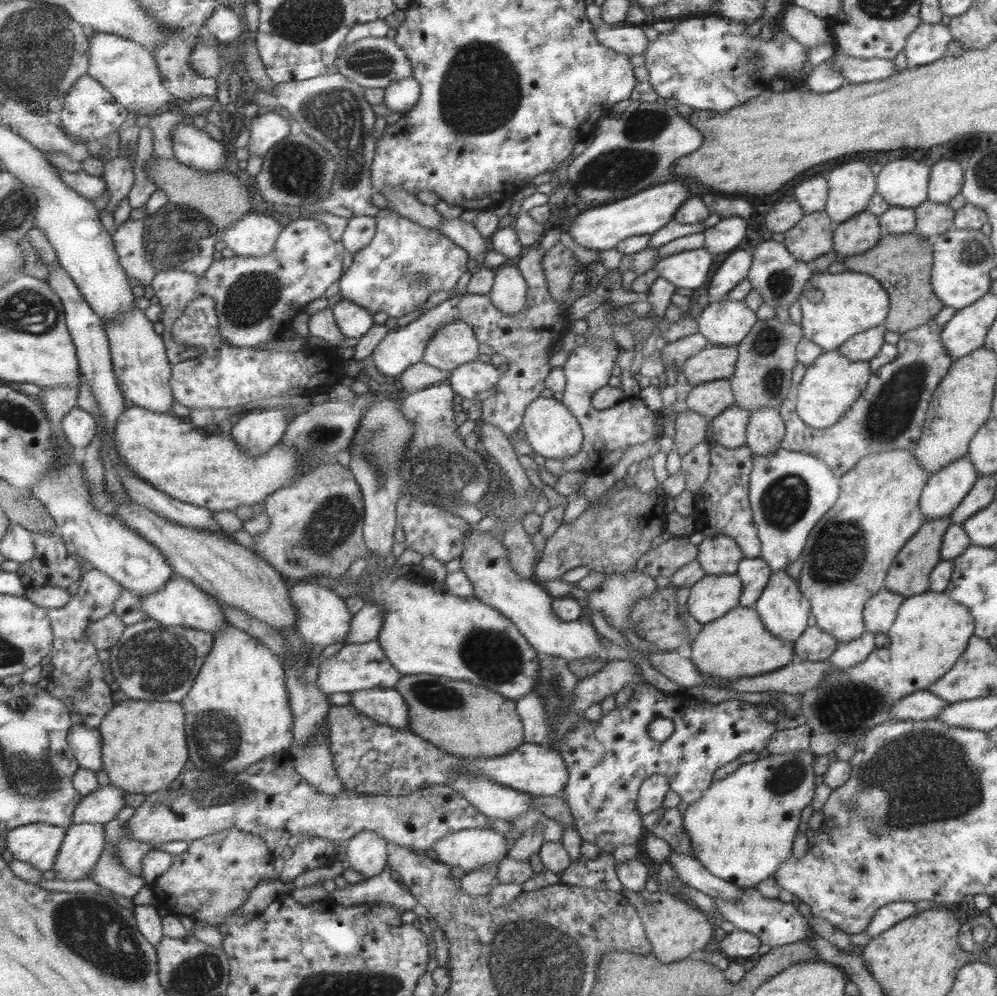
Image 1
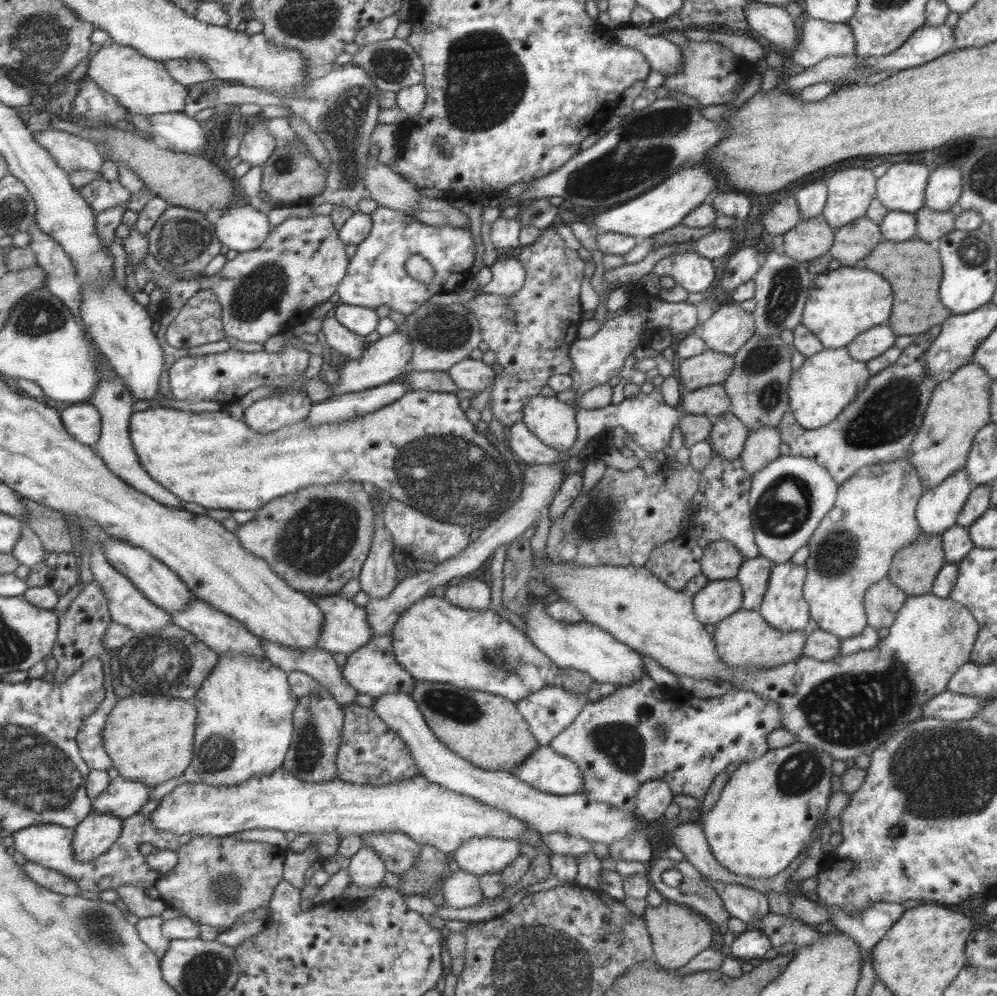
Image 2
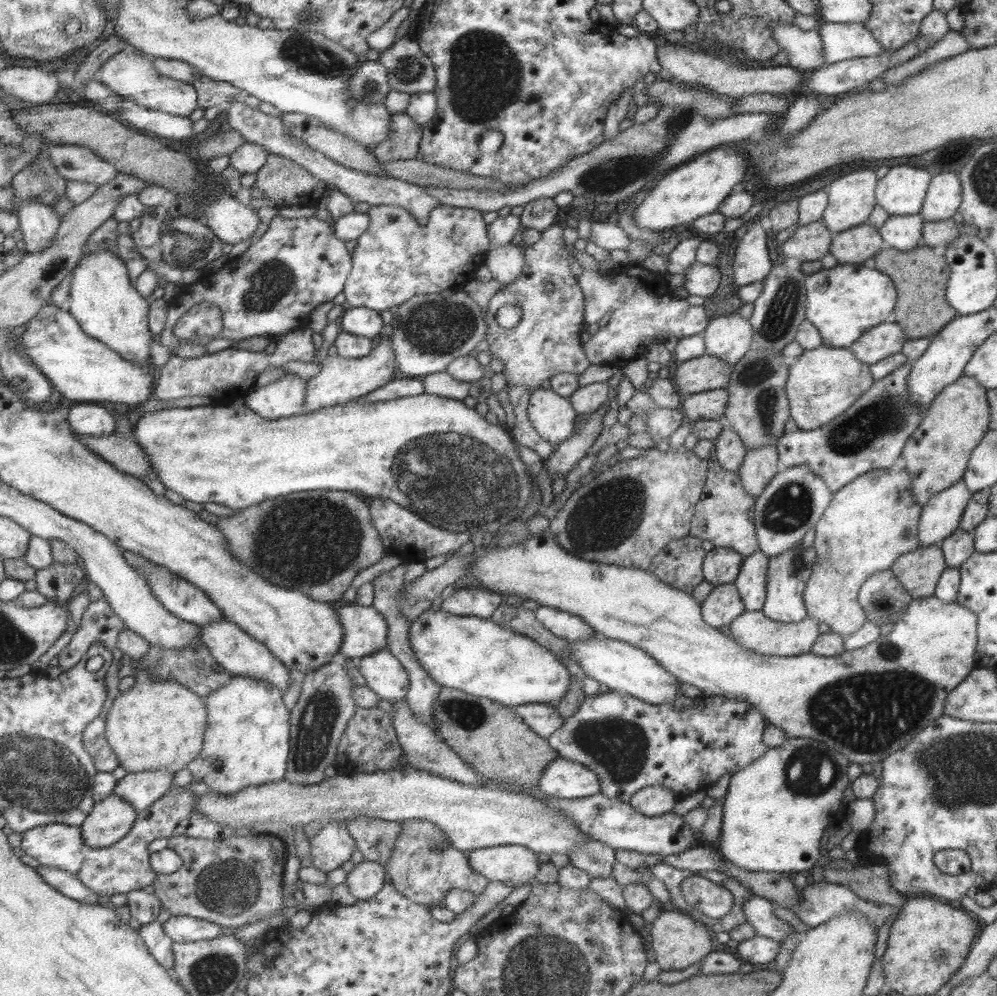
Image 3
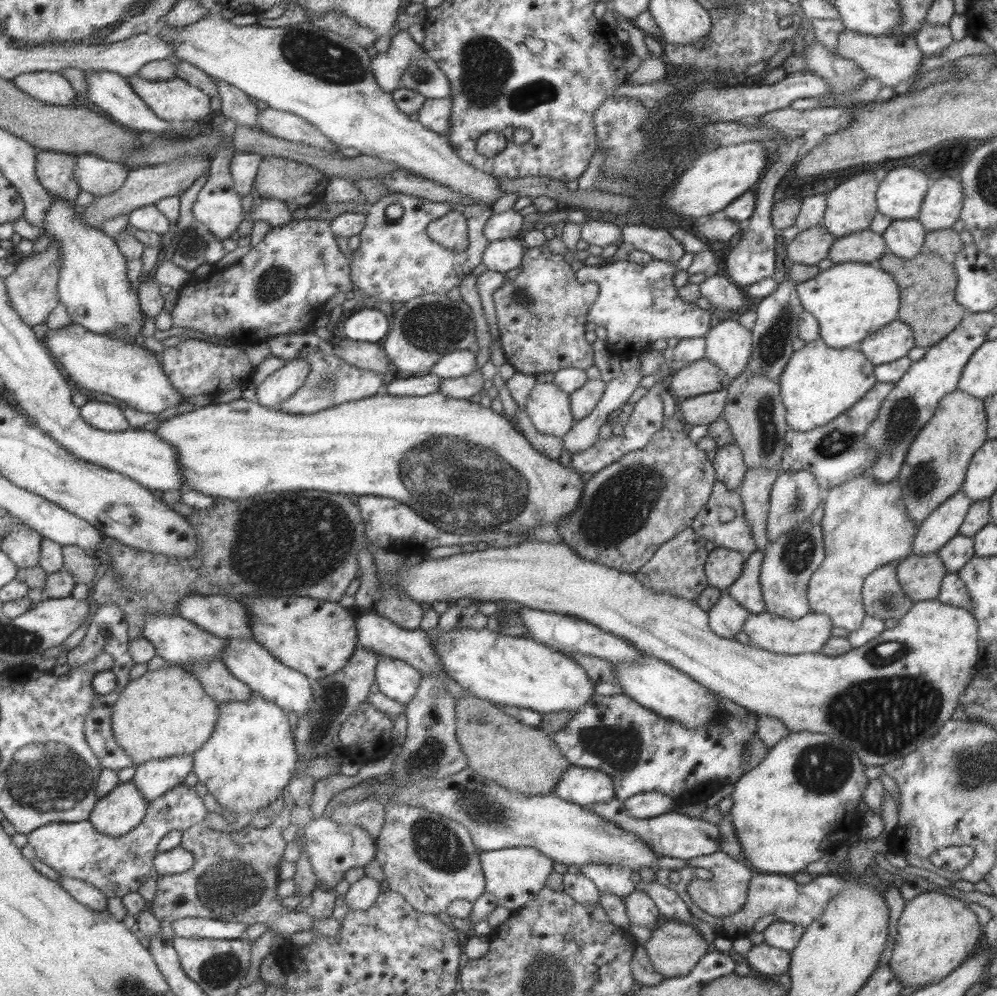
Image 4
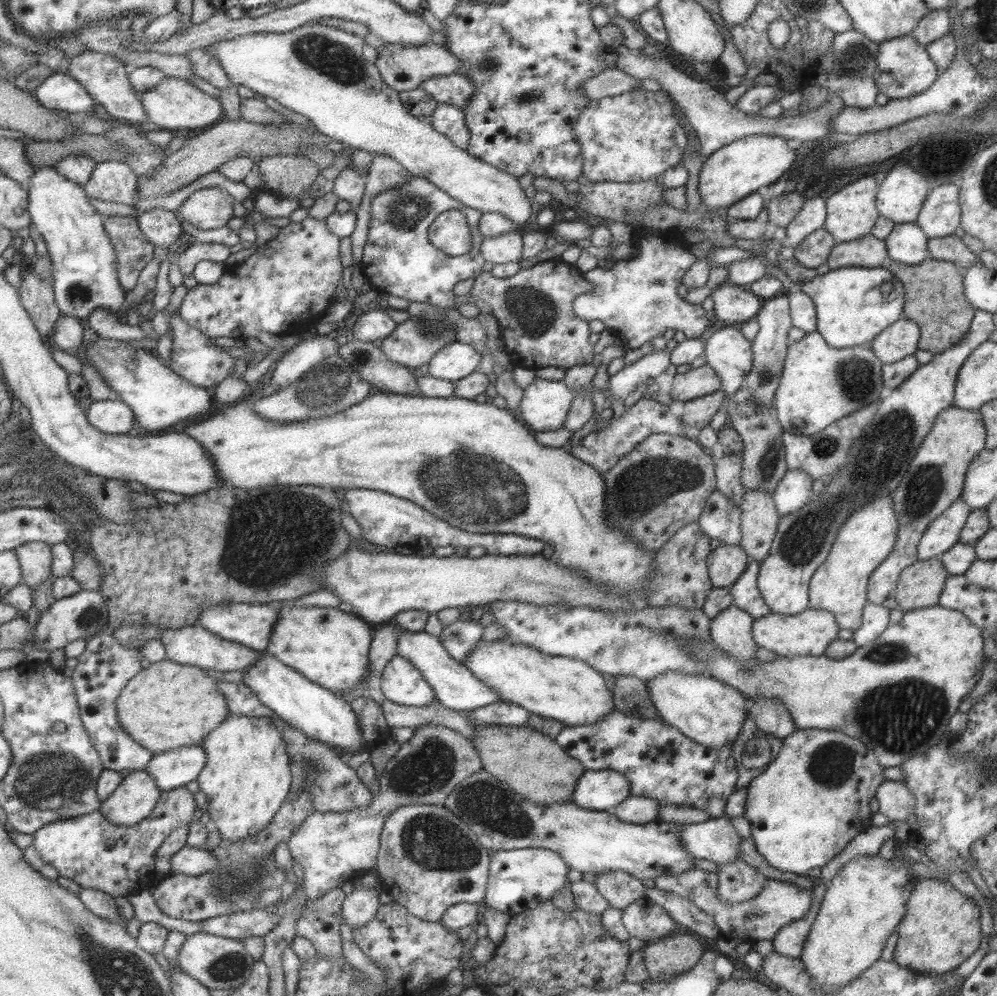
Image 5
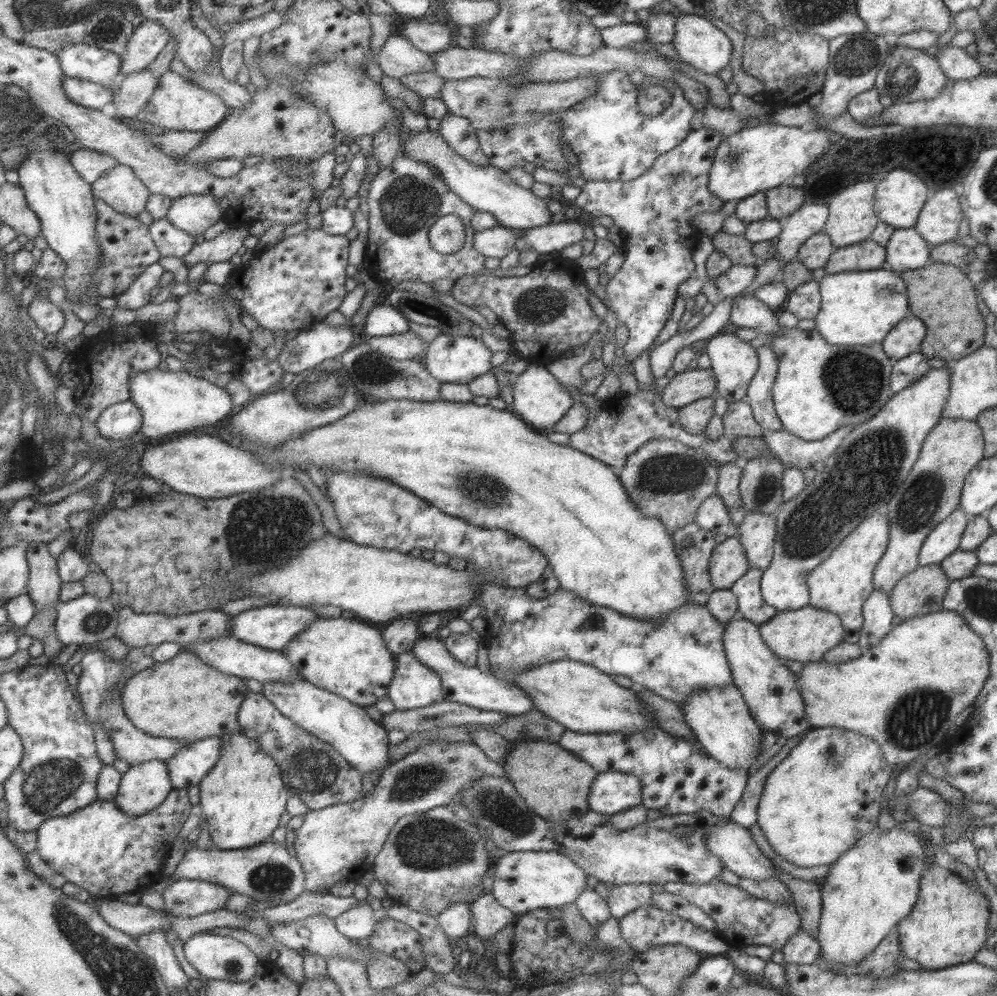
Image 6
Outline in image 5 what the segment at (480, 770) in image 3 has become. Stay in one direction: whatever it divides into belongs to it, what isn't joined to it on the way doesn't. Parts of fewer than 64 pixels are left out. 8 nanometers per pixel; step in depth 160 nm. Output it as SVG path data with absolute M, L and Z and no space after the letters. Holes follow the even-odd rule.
M469 719L468 722L474 728L474 737L470 742L477 753L477 757L479 757L479 761L481 761L483 771L494 776L497 780L503 781L513 792L538 805L547 806L570 802L575 781L585 771L585 768L575 758L571 758L564 753L564 750L554 739L533 730L527 725L511 726L489 723L484 725L473 719Z

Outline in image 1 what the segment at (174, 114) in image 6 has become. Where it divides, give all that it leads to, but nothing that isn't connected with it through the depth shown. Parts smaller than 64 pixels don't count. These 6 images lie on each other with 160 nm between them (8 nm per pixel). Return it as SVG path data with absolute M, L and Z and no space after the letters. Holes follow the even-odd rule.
M97 31L91 38L89 75L102 86L112 91L113 96L129 110L138 114L161 114L172 108L166 103L173 99L165 88L164 78L160 75L160 66L151 49L133 42L132 39L117 34L105 34Z

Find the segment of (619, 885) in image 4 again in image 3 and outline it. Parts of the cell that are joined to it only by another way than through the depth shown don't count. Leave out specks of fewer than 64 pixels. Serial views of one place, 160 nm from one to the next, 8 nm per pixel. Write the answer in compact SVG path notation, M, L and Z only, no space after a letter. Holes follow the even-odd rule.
M587 841L582 847L571 849L566 855L568 862L578 869L584 870L590 877L605 878L611 876L611 867L617 862L614 857L614 850L601 844L599 841Z

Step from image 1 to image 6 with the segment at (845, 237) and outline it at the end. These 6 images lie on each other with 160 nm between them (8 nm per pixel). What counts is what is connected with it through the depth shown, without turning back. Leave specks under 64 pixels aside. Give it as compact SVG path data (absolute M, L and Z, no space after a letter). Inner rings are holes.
M867 239L849 246L836 247L825 263L824 272L877 270L885 262L885 249L874 240Z

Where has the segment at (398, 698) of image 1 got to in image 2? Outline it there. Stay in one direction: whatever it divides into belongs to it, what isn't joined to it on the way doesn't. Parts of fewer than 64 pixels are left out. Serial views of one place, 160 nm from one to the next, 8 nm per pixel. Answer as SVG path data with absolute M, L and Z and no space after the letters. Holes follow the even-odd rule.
M387 693L376 696L370 707L395 734L402 738L406 748L409 749L409 756L413 758L413 764L417 766L423 778L438 784L445 790L452 790L474 798L485 806L504 810L509 816L521 820L528 828L541 835L569 833L589 842L601 842L608 845L623 837L630 837L638 827L636 816L630 812L619 810L604 802L583 798L583 795L578 792L563 796L547 794L517 780L512 772L487 770L457 757L457 754L435 738L425 724L426 720L417 708L416 702L408 693Z

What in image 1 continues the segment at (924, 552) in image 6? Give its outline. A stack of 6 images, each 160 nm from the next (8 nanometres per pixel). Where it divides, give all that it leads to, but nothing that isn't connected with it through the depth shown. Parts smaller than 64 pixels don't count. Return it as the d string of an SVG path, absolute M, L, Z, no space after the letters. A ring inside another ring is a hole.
M966 456L931 473L919 496L921 514L927 521L949 517L978 477L978 472Z

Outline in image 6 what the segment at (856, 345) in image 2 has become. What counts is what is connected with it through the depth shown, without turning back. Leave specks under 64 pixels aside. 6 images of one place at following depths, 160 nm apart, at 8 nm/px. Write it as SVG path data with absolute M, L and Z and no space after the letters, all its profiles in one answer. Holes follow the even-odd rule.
M909 316L903 318L881 340L883 352L891 360L899 360L907 354L920 352L921 341L926 333L922 320Z

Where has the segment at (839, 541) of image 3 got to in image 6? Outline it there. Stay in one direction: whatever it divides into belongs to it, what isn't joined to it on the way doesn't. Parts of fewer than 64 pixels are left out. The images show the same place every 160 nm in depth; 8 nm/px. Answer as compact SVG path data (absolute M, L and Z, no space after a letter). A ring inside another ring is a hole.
M881 508L881 512L873 512L863 522L859 522L857 528L853 529L845 540L839 542L839 546L829 554L829 557L810 570L807 575L809 605L835 614L845 632L861 629L862 604L873 591L872 572L885 553L889 541L888 532L889 520Z

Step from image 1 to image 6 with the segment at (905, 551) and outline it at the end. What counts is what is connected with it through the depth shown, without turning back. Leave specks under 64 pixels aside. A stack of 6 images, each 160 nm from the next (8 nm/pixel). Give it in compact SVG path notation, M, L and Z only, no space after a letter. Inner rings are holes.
M938 564L918 566L909 574L902 576L888 594L893 615L907 620L913 616L925 616L942 610L942 600L950 581Z

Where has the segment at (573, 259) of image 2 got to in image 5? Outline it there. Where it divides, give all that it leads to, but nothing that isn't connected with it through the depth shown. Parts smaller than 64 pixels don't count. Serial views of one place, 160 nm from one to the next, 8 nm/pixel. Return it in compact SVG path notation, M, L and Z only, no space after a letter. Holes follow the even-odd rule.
M546 259L542 262L519 269L514 275L503 279L495 278L490 272L483 271L473 279L473 287L469 295L486 302L491 314L496 318L500 330L499 337L503 340L503 350L513 367L543 368L555 366L566 369L570 366L584 365L593 358L592 345L589 344L589 327L587 321L577 318L573 312L572 302L581 294L593 291L594 284L587 282L582 273L573 263L564 263L559 259Z

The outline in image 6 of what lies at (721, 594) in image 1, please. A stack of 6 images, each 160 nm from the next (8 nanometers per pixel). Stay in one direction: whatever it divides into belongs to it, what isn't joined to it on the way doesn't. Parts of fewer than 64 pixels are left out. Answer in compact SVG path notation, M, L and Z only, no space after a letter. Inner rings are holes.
M740 616L731 618L725 625L722 645L732 684L739 689L751 718L760 730L786 739L805 733L811 726L804 717L804 704L795 686L794 673L765 646L758 630L756 624Z

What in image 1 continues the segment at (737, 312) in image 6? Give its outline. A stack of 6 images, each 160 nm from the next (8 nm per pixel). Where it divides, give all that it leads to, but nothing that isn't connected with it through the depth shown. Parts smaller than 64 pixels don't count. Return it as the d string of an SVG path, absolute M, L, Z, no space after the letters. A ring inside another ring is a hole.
M705 248L684 250L660 258L653 268L659 277L674 284L677 289L692 292L704 282L713 257Z

